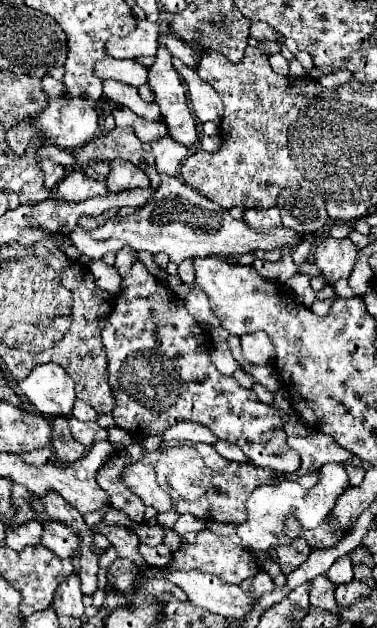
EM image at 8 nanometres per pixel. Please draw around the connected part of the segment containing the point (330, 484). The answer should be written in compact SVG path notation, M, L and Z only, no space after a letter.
M326 463L320 467L318 483L312 489L303 489L298 482L285 480L272 485L258 487L248 499L246 499L246 511L248 519L240 525L236 525L236 533L242 539L242 547L246 551L268 551L270 547L286 545L290 539L284 535L284 523L290 517L296 517L302 527L316 527L320 521L326 519L326 515L334 509L336 499L346 491L348 487L348 473L344 465L340 463Z

